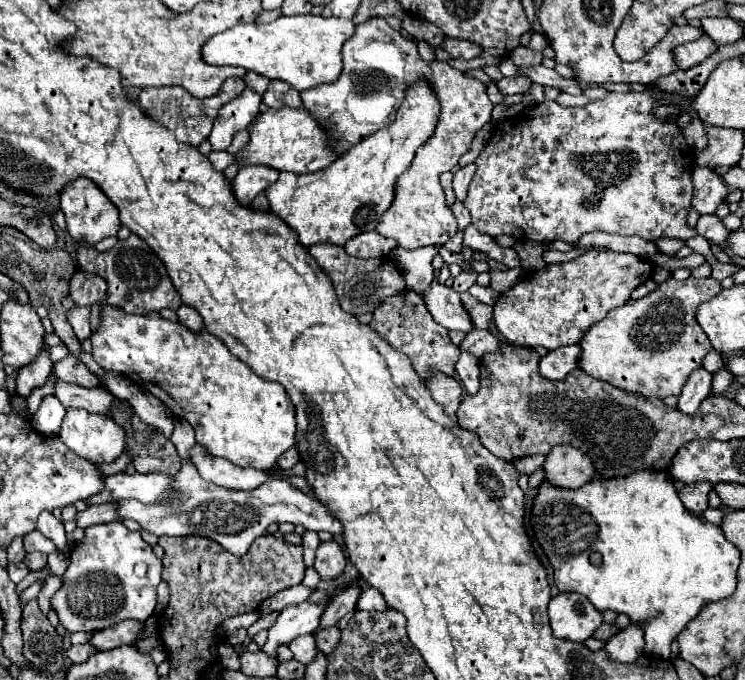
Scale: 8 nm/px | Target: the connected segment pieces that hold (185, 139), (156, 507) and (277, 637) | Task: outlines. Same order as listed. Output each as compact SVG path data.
M227 78L223 86L219 88L219 92L205 100L195 100L191 98L191 94L187 94L183 88L177 88L177 86L147 88L147 90L141 90L141 94L137 96L137 104L153 122L159 122L165 128L169 128L175 134L177 142L199 146L203 140L209 138L209 132L211 132L211 126L219 108L227 104L229 100L233 100L235 96L239 96L243 90L245 90L245 82L241 78Z
M183 460L181 470L171 480L171 490L173 494L169 502L155 502L155 504L143 504L139 500L119 502L121 520L133 518L143 530L155 536L199 534L199 536L219 542L225 550L229 550L235 556L243 556L249 550L251 542L267 532L269 524L291 522L291 524L301 524L307 530L315 530L315 532L327 530L335 536L343 534L341 522L329 512L325 504L321 504L313 494L295 490L289 482L283 482L279 478L269 478L265 484L261 484L259 488L251 492L249 490L227 490L215 484L203 482L195 466Z
M339 586L337 590L333 590L319 604L305 600L301 604L291 604L291 606L283 608L281 614L279 614L279 618L277 618L277 622L269 630L269 640L263 646L263 652L277 656L277 646L279 644L287 644L287 642L291 642L291 638L297 638L301 634L313 634L317 630L317 626L319 626L321 614L325 612L325 608L333 600L333 596L337 592L341 592L341 590L345 590L345 588L347 586Z

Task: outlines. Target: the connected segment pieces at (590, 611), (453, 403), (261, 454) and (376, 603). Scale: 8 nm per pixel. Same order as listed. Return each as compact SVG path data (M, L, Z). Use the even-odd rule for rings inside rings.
M559 592L549 602L549 618L555 638L585 642L603 622L601 612L577 592Z
M433 374L427 380L427 388L431 392L431 398L443 406L445 414L455 418L455 412L461 404L461 384L451 376Z
M77 272L71 278L71 298L77 306L93 306L101 302L101 328L91 334L93 342L93 358L95 362L109 370L119 372L131 378L135 384L149 390L153 396L161 398L161 402L179 418L185 418L197 436L197 442L207 446L211 454L223 456L237 466L251 466L257 470L271 470L277 464L277 458L295 444L295 406L291 404L287 392L279 382L269 382L249 370L245 362L235 358L229 348L207 330L193 334L179 322L169 322L159 314L119 314L119 310L111 310L105 304L107 284L99 280L95 274Z
M367 586L367 590L363 590L363 594L359 596L357 610L387 610L387 602L377 588Z

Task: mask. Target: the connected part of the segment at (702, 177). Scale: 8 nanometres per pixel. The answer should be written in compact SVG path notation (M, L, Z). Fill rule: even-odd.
M695 168L693 184L695 184L695 194L691 206L699 214L715 214L717 206L727 198L727 186L709 168Z

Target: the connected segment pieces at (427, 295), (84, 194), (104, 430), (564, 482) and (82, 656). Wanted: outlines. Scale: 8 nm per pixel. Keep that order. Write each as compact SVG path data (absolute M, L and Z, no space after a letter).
M437 278L425 292L421 292L421 298L433 320L443 328L463 332L469 332L473 328L471 318L467 318L463 304L459 302L459 294L453 288L441 284Z
M77 178L71 182L71 186L65 186L59 194L59 208L65 214L67 232L71 238L81 246L95 246L99 240L107 236L117 236L119 232L119 212L109 202L109 198L103 194L103 190L89 178Z
M67 410L57 436L67 448L71 448L75 454L79 454L81 458L85 458L93 464L115 462L125 450L123 428L119 424L115 424L113 418L107 414L91 414L87 410Z
M555 446L547 454L543 462L545 470L545 482L551 486L577 490L583 484L587 484L595 470L591 466L591 460L573 446Z
M81 644L81 646L71 646L67 650L67 656L71 662L85 662L91 654L95 654L97 650L91 644Z

